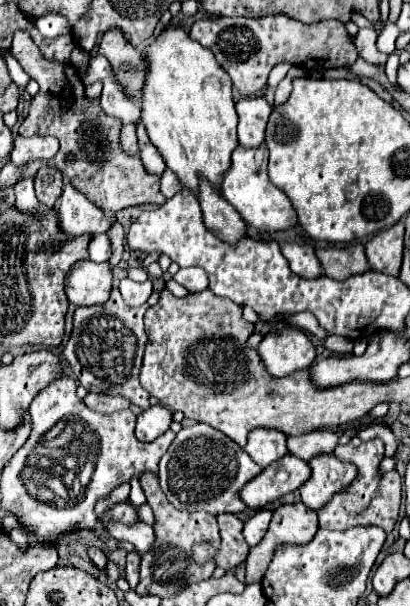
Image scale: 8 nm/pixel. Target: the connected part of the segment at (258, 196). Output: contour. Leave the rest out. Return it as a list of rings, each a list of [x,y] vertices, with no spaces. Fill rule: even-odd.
[[[265,143],[253,149],[239,145],[233,151],[231,167],[225,171],[219,191],[237,209],[237,213],[243,217],[247,225],[253,225],[259,231],[283,231],[297,223],[297,213],[289,197],[271,183],[267,175],[267,159],[269,159],[269,151]]]

